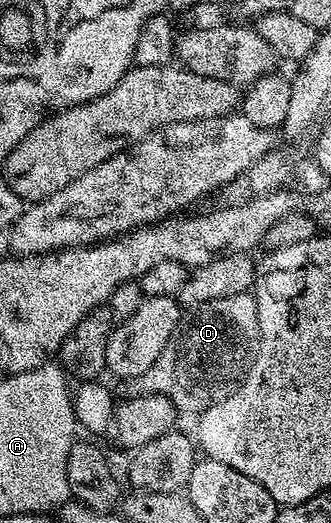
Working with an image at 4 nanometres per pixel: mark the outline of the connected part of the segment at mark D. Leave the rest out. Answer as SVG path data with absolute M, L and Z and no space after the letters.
M254 292L225 295L225 299L213 299L213 303L201 303L201 307L184 312L173 335L169 335L169 343L165 343L165 351L161 351L157 363L153 363L153 367L149 367L145 375L134 378L133 385L136 385L134 388L140 393L165 395L165 399L169 399L169 403L173 403L173 407L179 410L180 414L198 415L233 395L233 391L251 370L257 350L259 324Z

